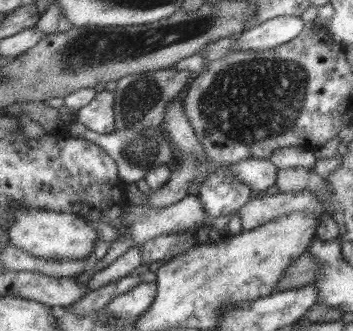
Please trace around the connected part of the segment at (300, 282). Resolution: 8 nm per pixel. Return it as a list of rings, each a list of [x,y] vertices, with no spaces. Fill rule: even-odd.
[[[306,250],[289,264],[287,268],[284,268],[279,280],[276,280],[276,288],[279,291],[283,291],[290,288],[301,288],[310,284],[315,278],[317,269],[316,258],[312,258]]]

